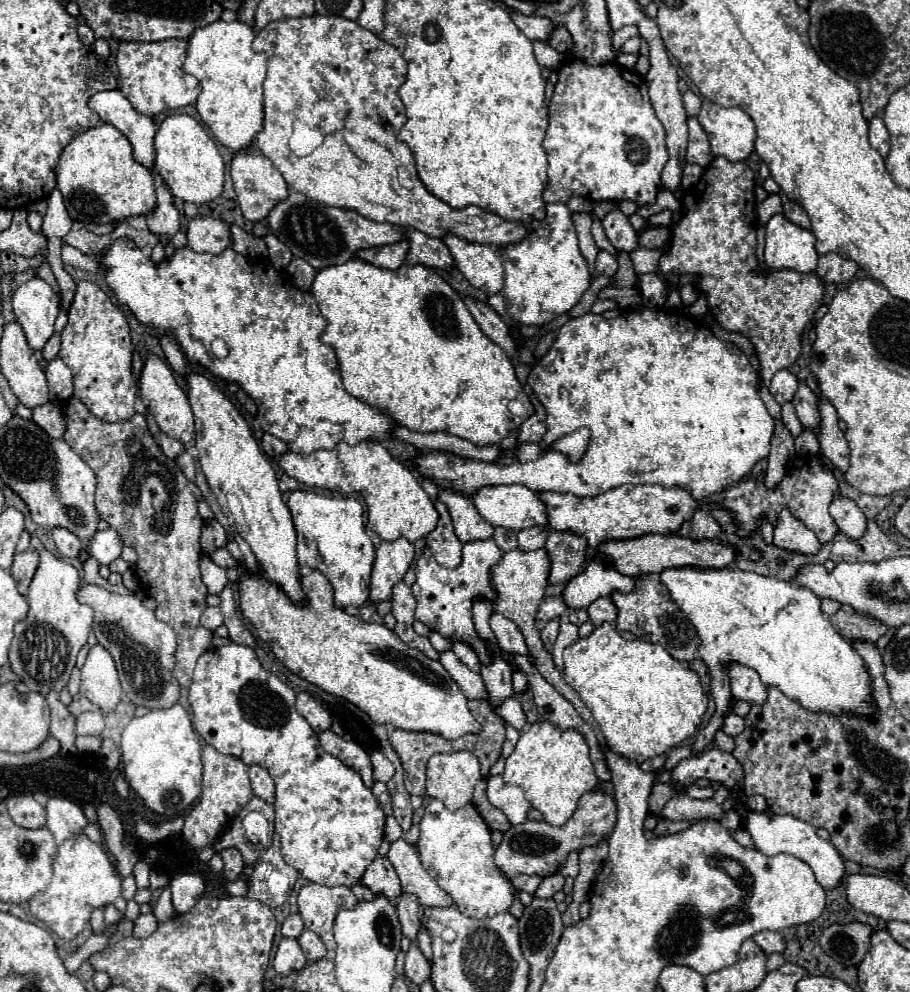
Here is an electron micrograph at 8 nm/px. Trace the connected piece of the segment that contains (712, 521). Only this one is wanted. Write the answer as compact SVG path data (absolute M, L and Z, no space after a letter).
M696 510L696 514L688 522L682 524L678 534L682 538L690 538L690 540L716 540L716 538L720 538L722 528L710 512Z

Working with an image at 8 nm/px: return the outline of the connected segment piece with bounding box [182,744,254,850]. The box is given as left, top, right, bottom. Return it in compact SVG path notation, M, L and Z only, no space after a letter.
M204 746L202 750L202 764L204 764L204 780L202 780L202 796L198 804L192 808L192 812L186 816L182 834L184 838L196 848L204 848L208 844L214 844L218 834L228 826L232 816L248 804L248 800L254 796L250 788L250 778L248 778L248 766L242 760L236 760L232 756L224 756L216 752L212 746Z

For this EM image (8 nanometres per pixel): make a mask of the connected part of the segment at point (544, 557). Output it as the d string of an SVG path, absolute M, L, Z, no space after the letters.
M540 548L540 550L534 550L534 552L522 552L522 550L504 552L502 558L500 558L500 562L492 568L492 570L494 570L494 572L492 572L492 574L494 574L494 578L492 578L492 580L494 580L494 588L496 588L496 592L498 592L498 600L494 602L494 610L500 612L504 618L512 620L512 622L520 628L520 632L524 634L526 644L528 644L528 648L530 648L530 656L532 656L532 660L534 660L536 670L538 670L566 700L570 700L570 702L574 704L574 708L578 710L578 714L594 728L594 732L596 732L596 736L598 736L598 742L604 746L606 740L604 740L604 736L602 736L602 732L600 732L600 726L596 724L594 716L592 716L590 710L584 706L584 702L580 700L578 692L576 692L572 686L568 686L568 684L564 682L564 678L562 678L562 670L564 670L562 652L564 652L564 648L572 646L572 644L578 640L578 628L576 628L574 624L570 624L570 622L562 622L560 634L558 634L558 642L554 644L552 654L550 654L550 652L544 648L544 644L542 644L542 640L540 640L540 632L538 632L536 622L534 622L534 620L536 620L536 608L538 608L538 604L540 604L540 600L544 598L544 592L546 592L546 588L548 588L550 566L552 566L552 562L550 562L550 556L548 556L546 548Z

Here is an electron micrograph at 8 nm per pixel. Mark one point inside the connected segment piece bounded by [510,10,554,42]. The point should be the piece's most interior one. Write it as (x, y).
(536, 28)

